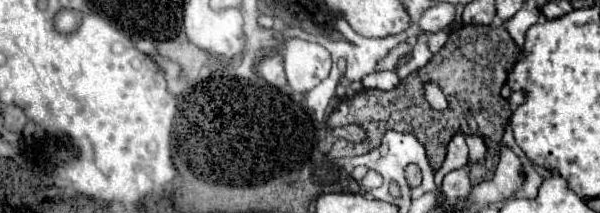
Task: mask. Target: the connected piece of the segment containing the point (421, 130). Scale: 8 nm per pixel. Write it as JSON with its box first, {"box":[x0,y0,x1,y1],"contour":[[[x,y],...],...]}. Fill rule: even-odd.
{"box":[326,25,518,171],"contour":[[[464,25],[458,31],[452,31],[446,45],[438,51],[436,57],[428,61],[426,67],[410,73],[400,83],[400,91],[396,87],[390,91],[362,89],[348,99],[344,97],[338,109],[332,113],[332,117],[328,117],[326,129],[344,127],[346,123],[356,123],[368,131],[368,139],[358,145],[338,139],[332,145],[330,153],[334,155],[334,159],[362,155],[378,147],[378,143],[382,141],[382,135],[388,129],[394,129],[394,131],[414,135],[426,147],[426,157],[430,159],[430,165],[434,167],[434,171],[438,171],[444,163],[446,147],[450,139],[460,131],[462,135],[472,135],[476,131],[478,137],[486,137],[486,139],[492,139],[492,143],[498,143],[512,115],[508,101],[500,97],[500,89],[506,83],[508,71],[512,71],[516,61],[518,61],[518,47],[508,35],[504,25],[500,25],[498,29],[492,25],[488,27]],[[426,79],[442,87],[448,99],[448,109],[436,111],[428,105],[422,91],[422,85]]]}

